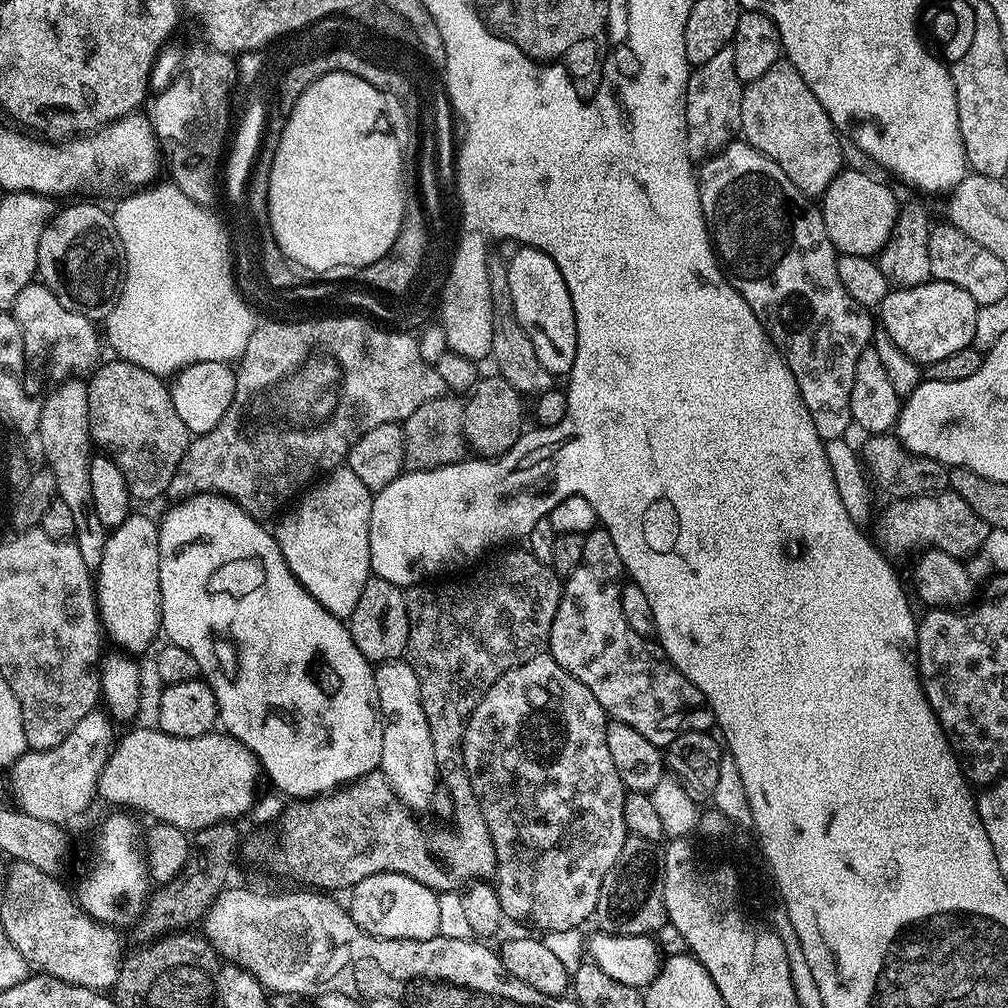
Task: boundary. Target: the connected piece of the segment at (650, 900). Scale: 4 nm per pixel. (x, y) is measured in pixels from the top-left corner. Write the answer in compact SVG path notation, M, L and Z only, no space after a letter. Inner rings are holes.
M629 835L627 842L622 846L622 854L618 854L618 862L614 862L614 866L610 866L610 874L606 874L606 878L602 878L602 890L598 894L598 906L596 907L596 915L594 917L599 931L612 932L615 936L652 936L660 927L668 924L668 915L666 914L666 902L664 901L664 862L662 852L655 843L647 841L638 835Z

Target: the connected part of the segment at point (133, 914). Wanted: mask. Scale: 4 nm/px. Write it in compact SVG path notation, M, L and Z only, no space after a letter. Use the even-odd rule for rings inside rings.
M112 810L112 813L100 824L96 837L92 840L92 857L88 860L88 869L80 880L80 885L74 888L74 899L79 904L81 911L99 924L108 924L109 927L117 930L132 928L139 921L148 905L150 895L150 879L148 861L145 849L140 846L140 828L136 820L124 810Z

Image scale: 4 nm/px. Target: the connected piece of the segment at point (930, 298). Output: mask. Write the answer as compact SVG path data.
M931 279L913 288L889 291L879 306L878 320L907 356L914 358L917 364L927 366L972 344L977 307L966 290L950 282Z

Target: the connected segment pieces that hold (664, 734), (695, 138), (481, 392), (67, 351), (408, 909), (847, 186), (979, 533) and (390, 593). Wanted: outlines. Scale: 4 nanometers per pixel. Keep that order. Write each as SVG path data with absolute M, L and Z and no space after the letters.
M597 526L584 537L582 546L582 562L566 577L562 584L558 614L554 614L554 622L550 626L547 651L558 662L558 666L566 669L578 682L582 682L598 698L605 713L612 720L622 722L626 726L634 726L642 738L654 742L658 746L667 746L687 732L707 732L715 725L716 716L712 707L704 703L702 690L690 682L670 662L664 653L663 643L655 639L634 634L622 614L622 590L626 580L624 563L618 554L618 546L614 546L614 538L610 538L608 528Z
M729 46L718 50L710 62L695 65L691 69L686 86L686 130L688 131L688 154L700 162L715 155L726 144L731 144L740 132L742 94L744 85L734 74L734 50Z
M499 374L481 375L472 391L467 393L464 405L464 433L468 439L469 449L484 458L503 456L518 442L525 431L524 401L521 392Z
M42 282L26 285L22 294L18 294L18 298L13 302L10 315L18 322L24 337L31 343L32 340L36 343L36 348L44 355L44 364L54 379L68 380L71 376L82 375L83 372L85 374L91 373L101 363L100 344L102 348L102 336L97 325L82 314L74 314L74 310L66 310L66 306L62 306L62 302L58 302L55 292L50 291Z
M376 872L373 876L365 876L352 885L350 895L352 901L347 901L346 907L363 932L383 940L429 940L440 935L437 893L422 886L422 882L414 882L414 878L406 878L406 874Z
M840 171L834 182L830 182L830 186L824 191L822 211L826 234L830 234L830 242L837 253L845 256L875 257L890 238L901 205L896 204L895 194L882 181L875 180L864 172L848 171Z
M954 491L939 492L937 496L919 496L909 500L901 500L895 505L896 528L904 536L912 540L921 540L921 545L931 546L957 558L967 558L977 552L986 542L986 534L990 530L974 510L970 510L967 502L962 502Z
M373 575L366 582L366 586L362 586L362 594L358 594L358 606L354 606L346 623L354 638L354 646L362 650L369 662L398 660L408 651L410 618L404 592L397 584L386 582L378 575Z

